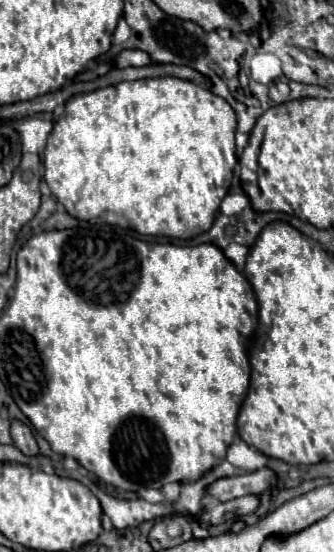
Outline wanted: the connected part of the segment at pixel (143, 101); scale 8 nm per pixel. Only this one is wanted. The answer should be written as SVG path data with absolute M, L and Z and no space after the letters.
M157 77L157 79L141 79L141 81L123 81L111 87L103 87L91 93L75 95L67 101L65 113L57 119L53 125L53 131L47 139L47 145L43 149L43 179L49 185L51 193L57 197L57 201L65 207L65 211L81 221L89 221L95 225L115 225L123 229L133 229L141 235L153 235L153 237L175 237L175 239L193 239L205 231L211 229L215 215L219 213L219 205L223 197L227 195L233 179L233 167L237 165L237 153L235 153L235 111L231 105L209 91L203 85L197 85L193 81L177 79L177 77Z

